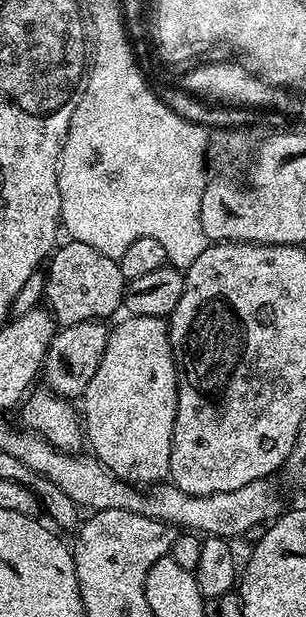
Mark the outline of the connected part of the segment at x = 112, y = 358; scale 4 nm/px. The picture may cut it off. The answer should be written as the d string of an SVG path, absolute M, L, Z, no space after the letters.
M129 315L117 328L114 326L83 402L88 446L93 446L92 454L112 475L134 485L168 480L177 412L177 362L173 360L168 322Z

